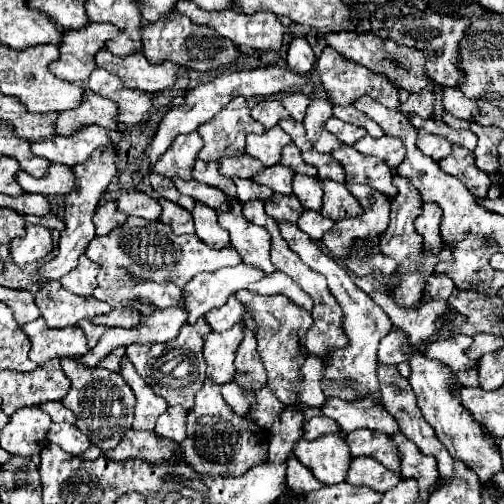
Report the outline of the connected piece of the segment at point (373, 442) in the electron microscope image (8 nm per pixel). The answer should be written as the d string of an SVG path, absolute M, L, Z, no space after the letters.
M368 428L354 430L344 436L352 456L370 456L382 462L388 470L398 472L400 468L400 456L396 456L396 448L392 448L392 442L384 432L372 432Z

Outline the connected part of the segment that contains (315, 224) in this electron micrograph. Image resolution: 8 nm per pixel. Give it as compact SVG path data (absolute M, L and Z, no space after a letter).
M304 210L298 218L300 230L306 232L312 240L320 240L324 236L324 232L332 228L332 224L334 224L334 220L328 220L320 212L312 212L312 210Z

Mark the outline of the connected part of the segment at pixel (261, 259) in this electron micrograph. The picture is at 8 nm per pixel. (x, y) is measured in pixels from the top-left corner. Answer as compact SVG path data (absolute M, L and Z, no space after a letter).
M226 196L226 204L228 208L224 212L216 210L216 216L218 224L230 234L232 248L242 254L246 264L272 274L276 268L270 262L270 236L266 228L260 228L246 220L238 198L234 200L232 196Z

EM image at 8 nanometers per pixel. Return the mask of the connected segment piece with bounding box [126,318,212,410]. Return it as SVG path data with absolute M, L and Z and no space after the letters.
M202 318L196 320L196 328L194 324L184 324L180 328L180 334L174 340L168 340L164 344L132 344L126 348L126 356L134 364L136 372L144 378L144 382L154 390L154 394L162 396L170 406L178 404L190 410L196 392L202 388L206 380L206 368L202 358L204 340L200 332L210 332L210 330L212 328L208 326L206 318Z

